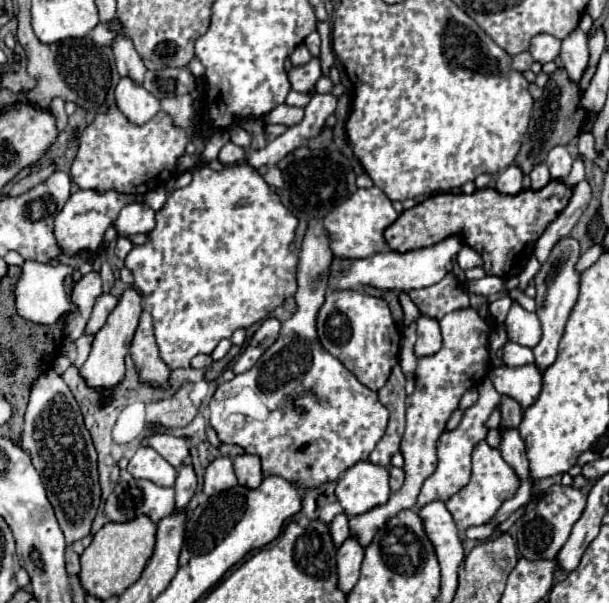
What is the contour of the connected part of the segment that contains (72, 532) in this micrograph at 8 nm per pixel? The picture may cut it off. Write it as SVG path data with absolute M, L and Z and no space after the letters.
M53 369L41 375L31 387L29 405L25 411L25 429L19 439L19 447L31 455L31 463L43 479L49 503L55 509L67 545L89 535L101 501L97 451L83 425L83 417L73 393Z

